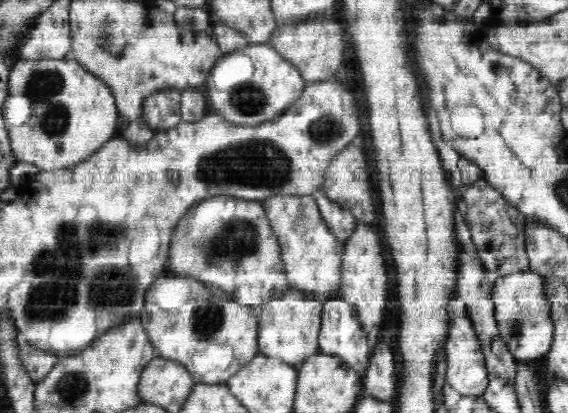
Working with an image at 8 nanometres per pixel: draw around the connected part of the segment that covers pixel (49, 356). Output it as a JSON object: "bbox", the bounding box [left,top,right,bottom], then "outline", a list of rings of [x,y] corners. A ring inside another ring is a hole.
{"bbox":[16,332,60,383],"outline":[[[19,332],[16,333],[16,348],[20,363],[35,383],[43,380],[60,359],[55,352],[38,349]]]}

